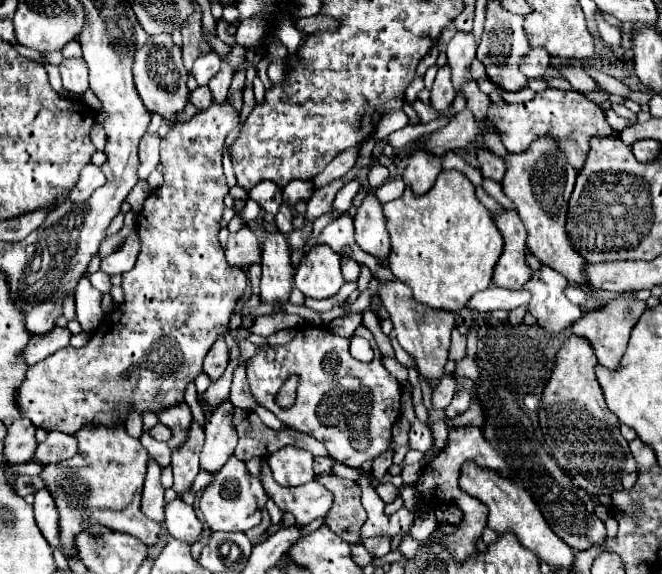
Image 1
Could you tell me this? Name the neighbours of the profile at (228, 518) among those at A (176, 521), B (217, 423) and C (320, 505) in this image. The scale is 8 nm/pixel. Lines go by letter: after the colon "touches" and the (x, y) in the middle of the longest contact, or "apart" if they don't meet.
A: touches (200, 517)
B: touches (223, 464)
C: touches (263, 488)

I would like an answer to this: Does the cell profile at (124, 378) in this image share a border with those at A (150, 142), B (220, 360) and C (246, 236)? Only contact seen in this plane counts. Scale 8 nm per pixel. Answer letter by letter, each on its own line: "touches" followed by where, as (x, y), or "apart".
A: touches (158, 151)
B: touches (208, 351)
C: touches (228, 261)

